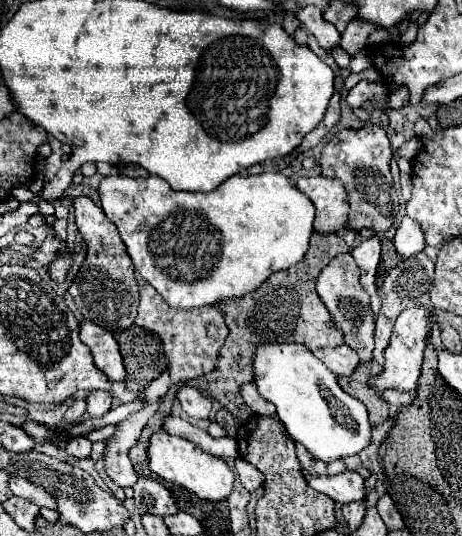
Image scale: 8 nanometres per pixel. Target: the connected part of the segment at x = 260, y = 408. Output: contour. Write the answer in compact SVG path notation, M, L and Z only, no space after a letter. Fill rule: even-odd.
M253 381L247 383L247 385L241 385L239 393L241 393L243 401L249 405L249 409L251 409L255 415L275 415L275 407L257 393Z

